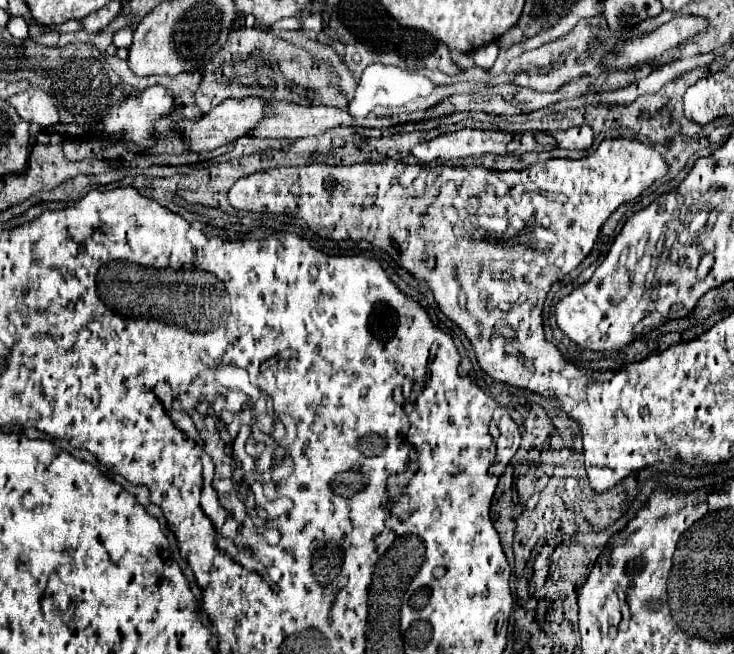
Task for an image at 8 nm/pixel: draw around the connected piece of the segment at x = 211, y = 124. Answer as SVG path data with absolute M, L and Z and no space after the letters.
M251 96L245 100L225 100L225 104L219 104L217 108L213 108L213 112L205 114L197 122L187 122L187 120L179 122L179 128L193 152L207 152L223 146L225 142L235 142L237 138L247 136L261 122L261 118L265 118L267 108L269 108L267 100L257 96Z

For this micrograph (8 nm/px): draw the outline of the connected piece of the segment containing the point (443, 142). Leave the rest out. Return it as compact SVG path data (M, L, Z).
M463 128L453 134L443 134L431 142L415 146L411 152L423 162L429 164L435 158L467 158L481 154L507 154L507 144L513 140L513 134L495 132L495 130L473 130Z

